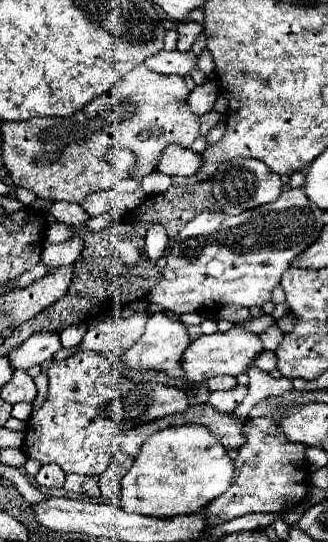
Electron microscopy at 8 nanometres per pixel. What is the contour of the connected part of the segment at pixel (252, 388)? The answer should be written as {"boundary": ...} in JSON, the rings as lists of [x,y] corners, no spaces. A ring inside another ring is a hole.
{"boundary":[[[249,367],[247,369],[249,375],[249,393],[247,397],[241,401],[241,405],[231,413],[235,415],[235,419],[247,419],[249,411],[253,409],[255,403],[259,403],[265,397],[273,397],[273,395],[283,395],[287,391],[293,391],[293,385],[289,379],[281,377],[281,379],[273,379],[271,375],[263,373],[259,367]]]}

